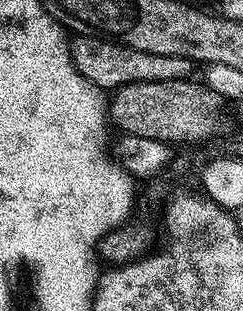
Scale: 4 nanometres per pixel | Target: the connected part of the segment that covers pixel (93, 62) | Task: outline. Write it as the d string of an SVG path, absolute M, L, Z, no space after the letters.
M78 35L71 44L73 65L77 68L77 75L84 80L90 80L98 89L116 90L129 83L141 82L171 82L182 80L190 74L190 61L181 56L171 54L147 54L143 50L122 48L107 40L98 40L88 36Z

